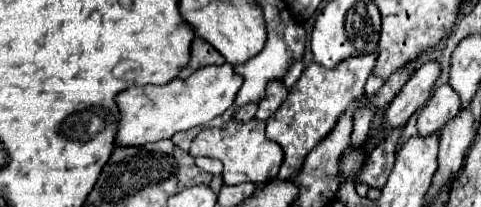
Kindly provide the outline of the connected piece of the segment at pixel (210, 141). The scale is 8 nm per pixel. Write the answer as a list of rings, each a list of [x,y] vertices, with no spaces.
[[[250,119],[248,123],[238,123],[238,121],[228,121],[226,125],[218,129],[204,129],[196,135],[190,147],[192,157],[212,157],[220,159],[224,163],[224,185],[238,185],[244,181],[252,183],[264,183],[268,179],[274,179],[278,175],[278,169],[282,165],[284,153],[282,147],[276,145],[266,137],[266,121],[260,119]]]

